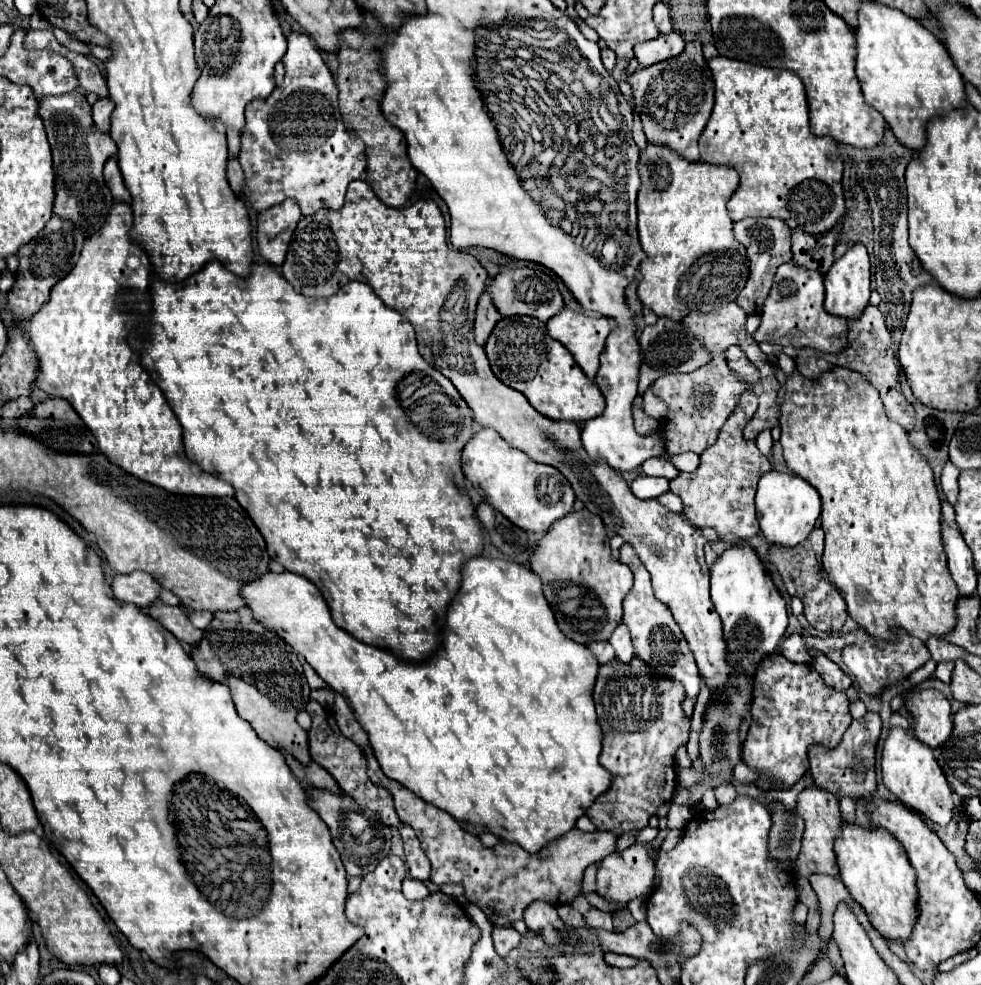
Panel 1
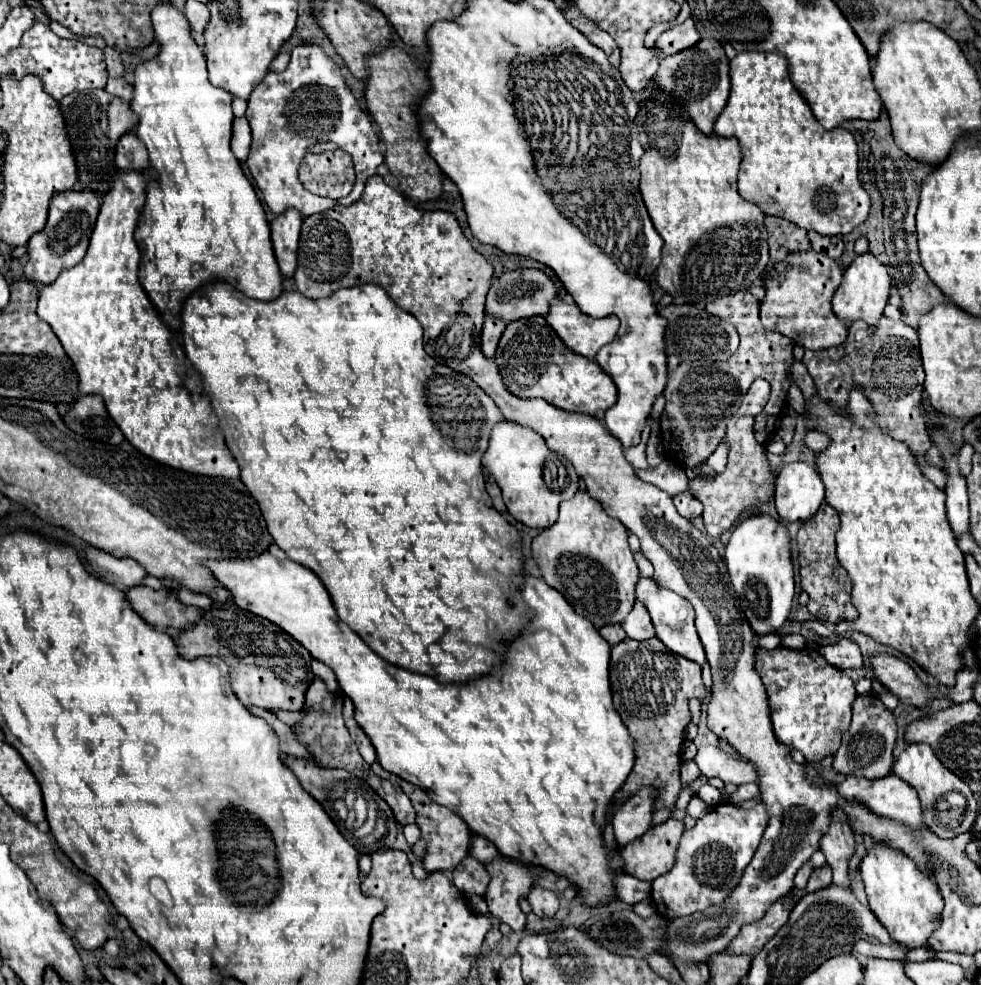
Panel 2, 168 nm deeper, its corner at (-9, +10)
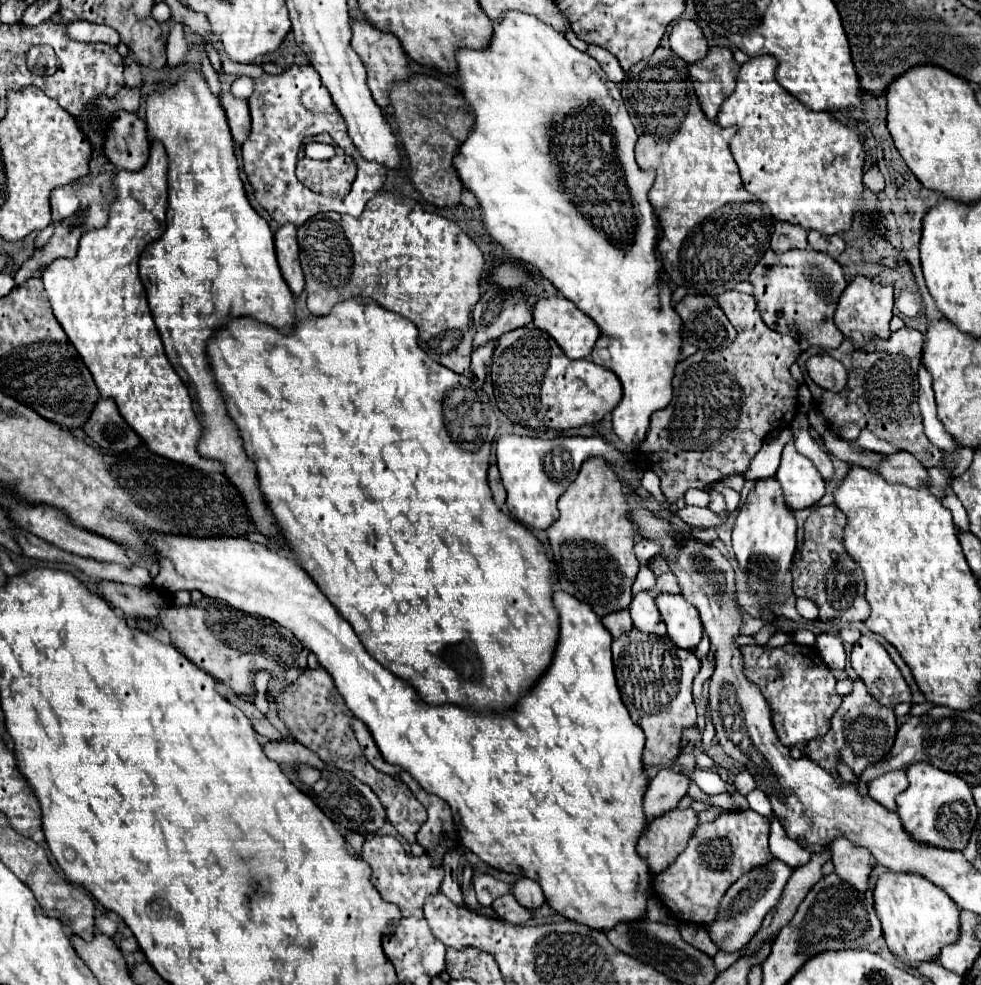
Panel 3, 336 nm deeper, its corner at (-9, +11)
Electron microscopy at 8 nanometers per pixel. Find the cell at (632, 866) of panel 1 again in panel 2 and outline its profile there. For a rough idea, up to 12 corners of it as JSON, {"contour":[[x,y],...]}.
{"contour":[[669,818],[619,850],[645,882],[669,872],[683,822]]}

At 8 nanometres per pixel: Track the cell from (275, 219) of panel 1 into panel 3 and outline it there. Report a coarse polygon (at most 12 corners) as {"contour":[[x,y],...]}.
{"contour":[[293,225],[275,233],[279,269],[293,295],[305,287]]}

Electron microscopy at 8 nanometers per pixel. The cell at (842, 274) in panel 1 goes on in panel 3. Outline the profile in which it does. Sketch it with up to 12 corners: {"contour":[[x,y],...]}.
{"contour":[[855,277],[835,325],[861,349],[889,339],[893,287]]}

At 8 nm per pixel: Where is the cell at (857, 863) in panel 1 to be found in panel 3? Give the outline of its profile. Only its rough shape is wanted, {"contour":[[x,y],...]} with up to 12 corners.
{"contour":[[913,873],[879,877],[875,913],[907,967],[937,961],[959,907]]}

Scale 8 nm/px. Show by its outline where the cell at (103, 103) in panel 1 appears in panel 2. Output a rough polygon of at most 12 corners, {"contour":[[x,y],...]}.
{"contour":[[115,78],[107,82],[109,94],[129,102],[133,88],[127,80]]}

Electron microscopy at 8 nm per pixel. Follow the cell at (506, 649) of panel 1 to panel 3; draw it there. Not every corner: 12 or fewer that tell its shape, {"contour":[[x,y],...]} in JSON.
{"contour":[[149,535],[155,587],[293,631],[461,843],[597,931],[645,919],[645,735],[553,593],[503,715],[423,703],[293,559]]}

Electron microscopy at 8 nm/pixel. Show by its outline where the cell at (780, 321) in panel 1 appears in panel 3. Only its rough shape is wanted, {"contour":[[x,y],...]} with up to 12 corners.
{"contour":[[767,251],[747,279],[765,325],[839,347],[841,265]]}

